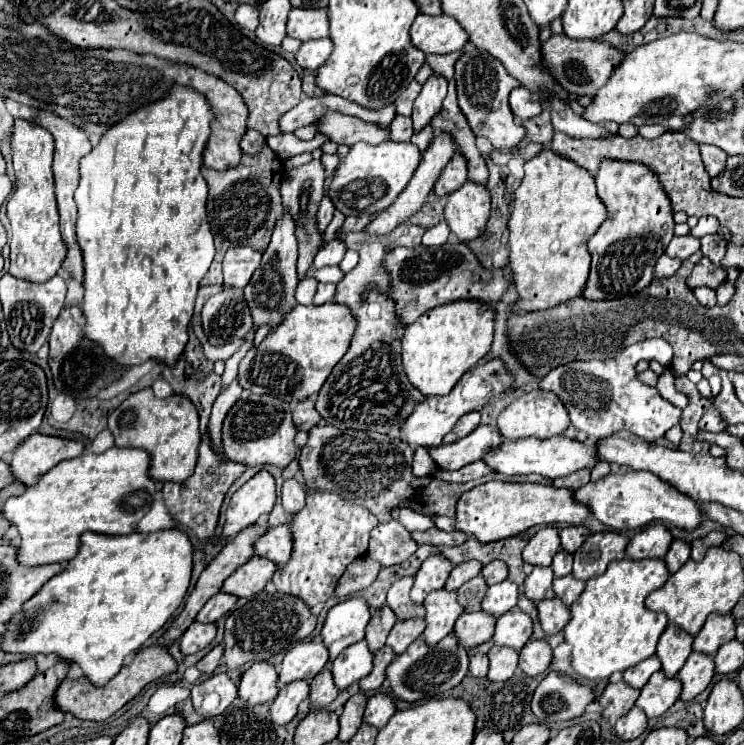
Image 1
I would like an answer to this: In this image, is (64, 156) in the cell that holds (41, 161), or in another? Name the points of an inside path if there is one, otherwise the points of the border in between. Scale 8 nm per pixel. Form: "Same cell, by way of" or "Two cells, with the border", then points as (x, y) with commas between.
Two cells, with the border (34, 120), (39, 126), (46, 128), (54, 138), (52, 171), (62, 238)

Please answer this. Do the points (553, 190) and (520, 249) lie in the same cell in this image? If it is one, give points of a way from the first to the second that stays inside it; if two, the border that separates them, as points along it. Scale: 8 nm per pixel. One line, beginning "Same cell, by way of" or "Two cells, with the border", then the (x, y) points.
Same cell, by way of (541, 221)

